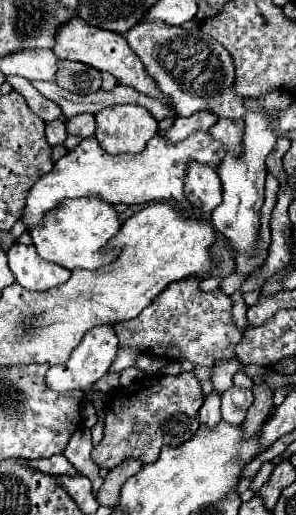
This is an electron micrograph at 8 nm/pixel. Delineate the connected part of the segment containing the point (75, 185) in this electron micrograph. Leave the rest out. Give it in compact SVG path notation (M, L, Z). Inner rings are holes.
M195 132L187 140L179 144L167 144L163 138L155 136L149 140L143 152L137 154L107 154L99 146L95 138L85 138L77 148L67 152L61 160L55 162L55 168L43 176L27 194L25 208L21 212L21 222L27 230L39 228L47 212L55 210L67 198L81 196L99 196L109 204L147 204L155 200L175 200L187 214L191 214L193 206L187 202L183 194L183 178L185 178L185 162L197 160L203 164L219 166L223 160L221 144L211 140L207 132Z

